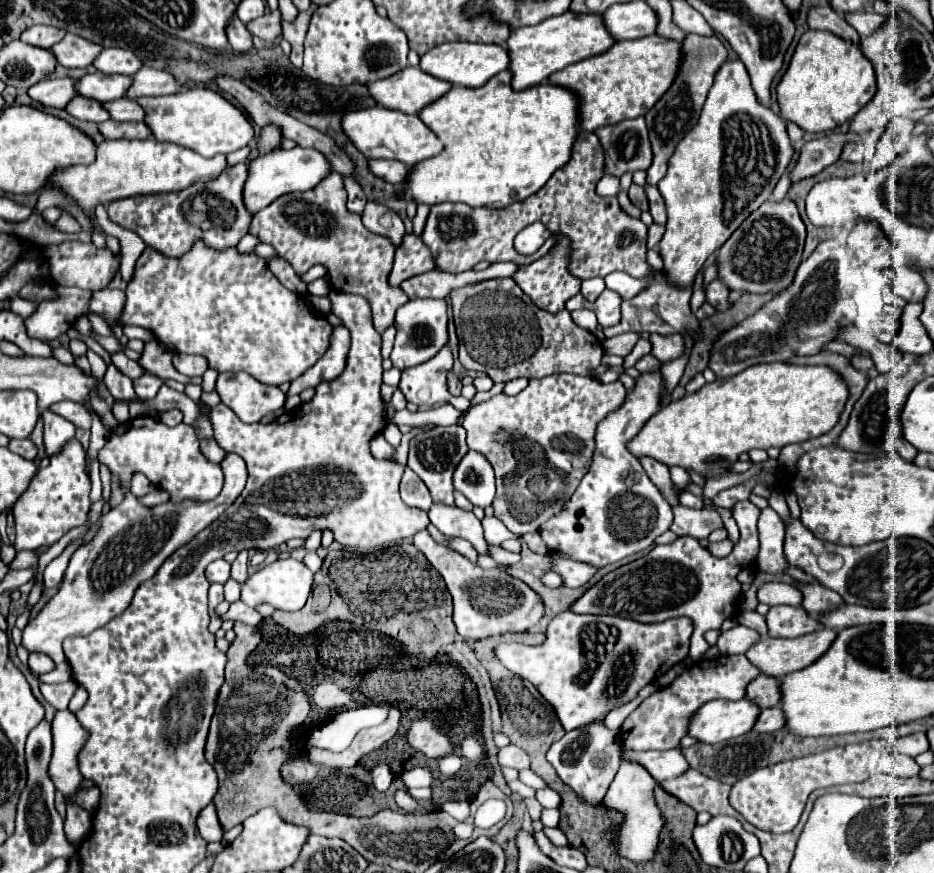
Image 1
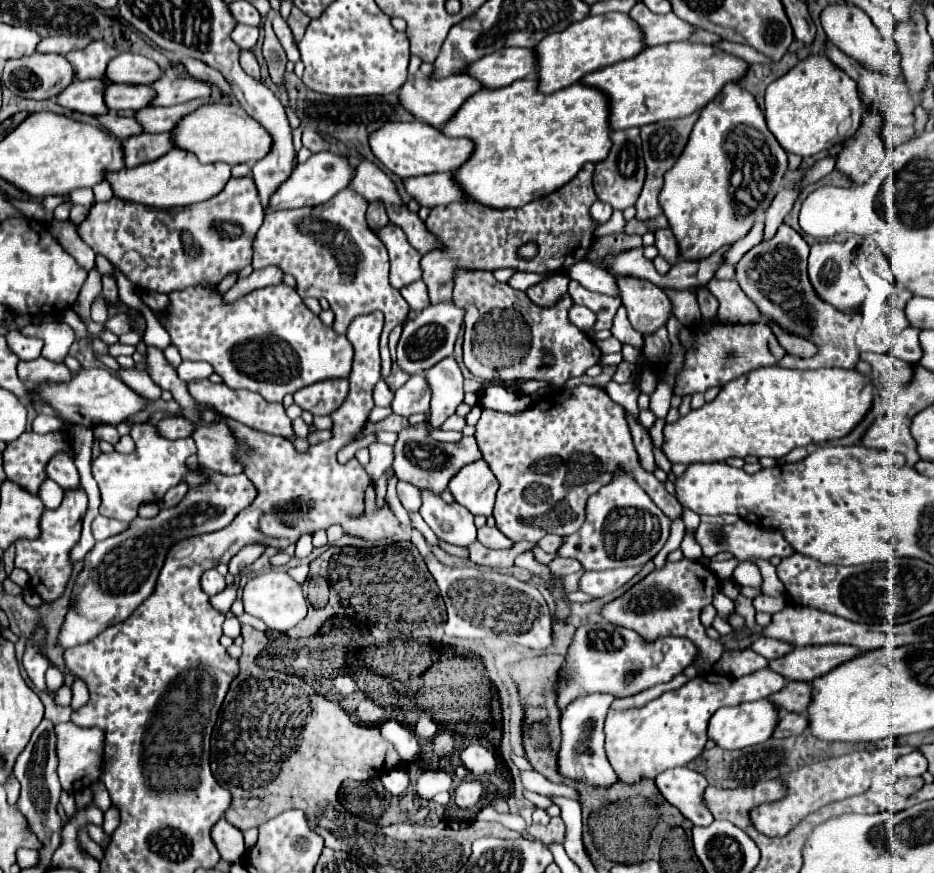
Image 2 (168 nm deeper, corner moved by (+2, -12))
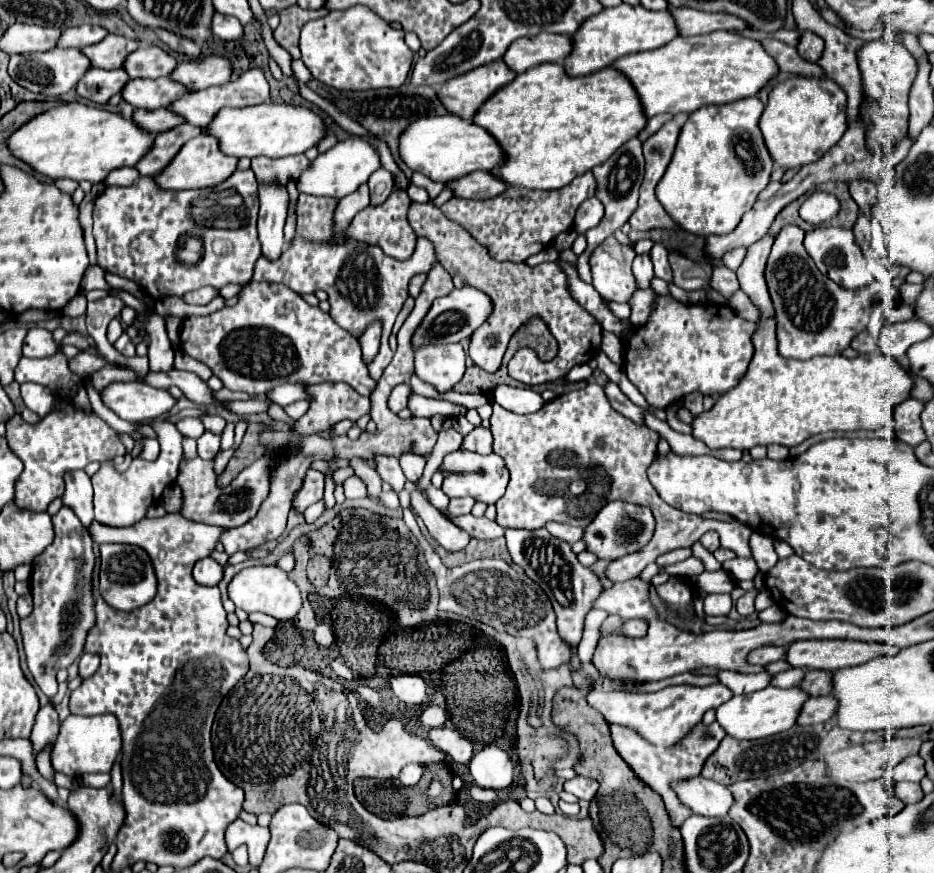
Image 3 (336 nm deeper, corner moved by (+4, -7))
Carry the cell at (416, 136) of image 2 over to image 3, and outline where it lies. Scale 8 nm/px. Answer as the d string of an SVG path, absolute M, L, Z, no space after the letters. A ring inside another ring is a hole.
M454 114L416 120L416 124L410 124L410 128L406 128L406 132L400 136L400 156L414 172L442 184L450 184L476 170L496 170L506 160L504 150L490 132L472 120L464 120Z

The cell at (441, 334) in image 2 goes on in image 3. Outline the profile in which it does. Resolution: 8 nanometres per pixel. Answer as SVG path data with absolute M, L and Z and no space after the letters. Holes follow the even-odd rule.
M474 286L454 288L448 296L434 300L430 312L426 314L426 320L422 320L422 324L418 326L418 332L414 334L414 350L424 344L452 344L452 342L470 338L474 330L488 320L488 316L492 314L492 308L494 306L490 296L486 296L482 290Z

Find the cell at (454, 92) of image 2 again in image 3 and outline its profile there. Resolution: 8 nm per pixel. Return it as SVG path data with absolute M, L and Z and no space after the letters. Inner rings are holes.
M500 58L482 68L476 68L474 72L468 72L466 76L448 80L442 84L442 88L436 88L436 92L442 96L442 104L446 104L452 114L472 120L478 108L514 78L516 72L510 70Z

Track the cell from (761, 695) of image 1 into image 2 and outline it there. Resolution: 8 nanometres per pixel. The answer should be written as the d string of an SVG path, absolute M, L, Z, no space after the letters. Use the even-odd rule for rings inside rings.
M788 681L780 691L772 693L772 697L766 697L780 713L804 713L810 703L812 687L810 683L802 681Z

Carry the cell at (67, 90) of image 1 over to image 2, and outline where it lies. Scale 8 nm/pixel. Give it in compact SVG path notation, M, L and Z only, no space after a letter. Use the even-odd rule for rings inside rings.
M74 79L54 101L70 111L78 111L84 115L100 115L108 111L102 93L104 85L100 79L88 79L88 81Z

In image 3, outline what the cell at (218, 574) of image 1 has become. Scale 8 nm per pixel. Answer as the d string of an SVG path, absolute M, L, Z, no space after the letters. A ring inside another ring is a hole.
M202 558L194 566L194 580L204 586L216 586L222 580L222 566L212 558Z

